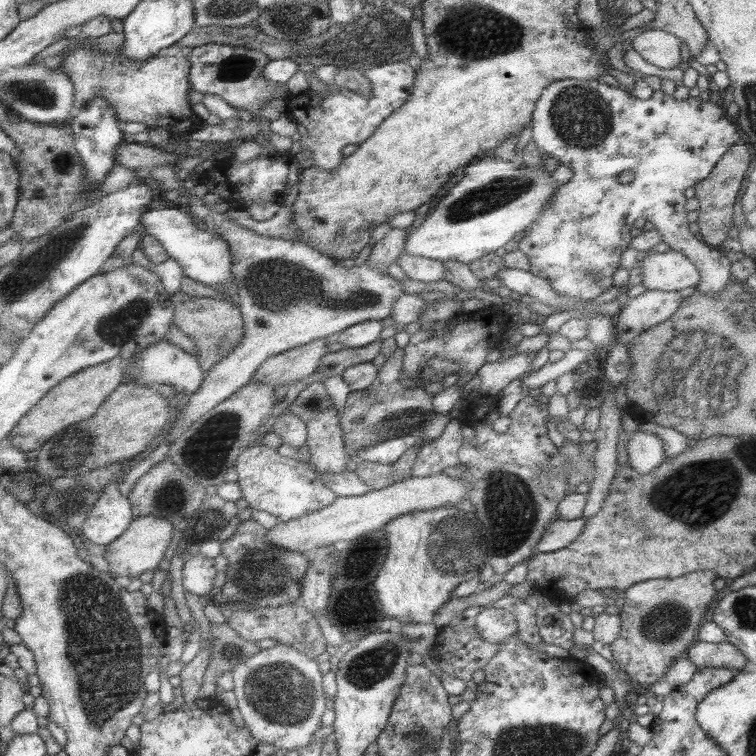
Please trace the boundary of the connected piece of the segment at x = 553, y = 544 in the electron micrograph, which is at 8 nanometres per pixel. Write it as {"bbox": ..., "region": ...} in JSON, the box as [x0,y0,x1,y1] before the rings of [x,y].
{"bbox":[535,516,585,552],"region":[[[584,516],[575,519],[556,518],[546,527],[540,542],[535,546],[536,552],[555,552],[570,545],[578,538],[585,524]]]}

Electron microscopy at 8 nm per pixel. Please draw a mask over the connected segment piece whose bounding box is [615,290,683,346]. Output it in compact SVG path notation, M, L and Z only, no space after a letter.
M647 290L636 297L630 297L616 315L616 339L630 343L645 330L668 320L680 306L679 291Z

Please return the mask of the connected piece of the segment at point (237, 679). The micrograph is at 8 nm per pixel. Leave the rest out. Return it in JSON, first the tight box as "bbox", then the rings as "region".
{"bbox":[232,643,327,751],"region":[[[278,643],[266,650],[261,649],[258,654],[248,658],[246,662],[240,662],[233,668],[232,676],[234,677],[232,690],[238,701],[237,707],[250,734],[260,744],[272,745],[278,749],[286,748],[289,751],[296,750],[308,746],[313,741],[314,733],[322,728],[321,718],[326,712],[327,699],[322,691],[324,675],[319,670],[317,660],[310,659],[290,645]]]}

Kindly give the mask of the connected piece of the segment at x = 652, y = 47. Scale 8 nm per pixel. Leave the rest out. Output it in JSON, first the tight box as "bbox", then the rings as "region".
{"bbox":[624,29,683,68],"region":[[[650,29],[640,32],[624,47],[634,48],[646,62],[659,68],[683,66],[680,46],[683,40],[667,33],[665,30]]]}

